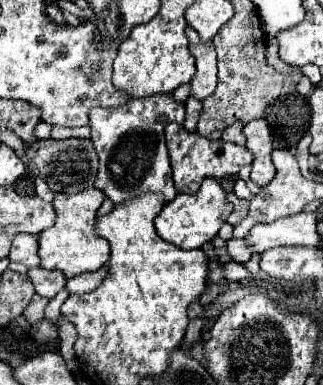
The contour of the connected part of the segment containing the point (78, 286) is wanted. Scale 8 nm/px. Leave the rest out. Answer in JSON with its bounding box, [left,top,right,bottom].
[66,264,108,294]

